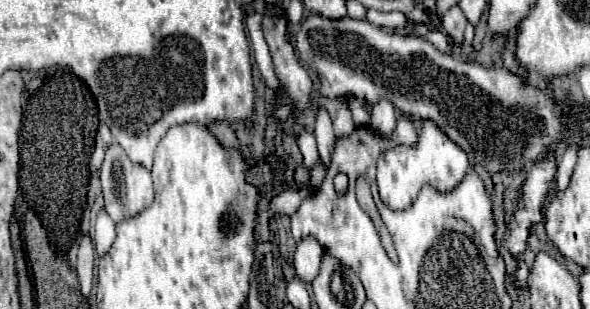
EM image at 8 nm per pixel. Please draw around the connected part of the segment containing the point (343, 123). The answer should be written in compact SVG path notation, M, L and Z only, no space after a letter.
M340 109L332 123L334 123L334 135L336 137L348 137L356 129L350 109Z

